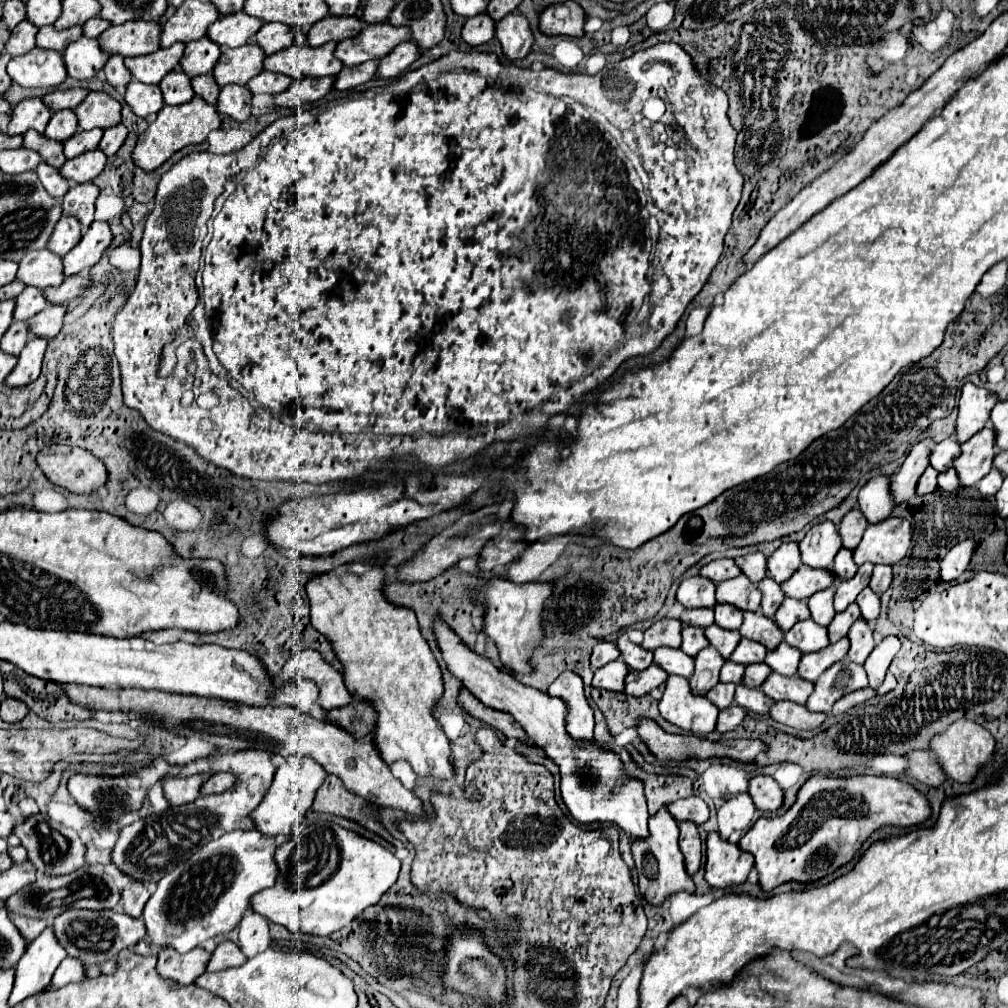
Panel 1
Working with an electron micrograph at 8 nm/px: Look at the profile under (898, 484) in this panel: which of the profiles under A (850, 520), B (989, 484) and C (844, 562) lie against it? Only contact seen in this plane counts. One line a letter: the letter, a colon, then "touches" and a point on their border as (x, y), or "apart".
A: apart
B: apart
C: apart

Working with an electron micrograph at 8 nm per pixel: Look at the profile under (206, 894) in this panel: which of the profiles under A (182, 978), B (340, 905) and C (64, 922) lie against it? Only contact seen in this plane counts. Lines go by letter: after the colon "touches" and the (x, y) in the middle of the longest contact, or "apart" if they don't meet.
A: touches (176, 950)
B: touches (273, 883)
C: touches (143, 926)

